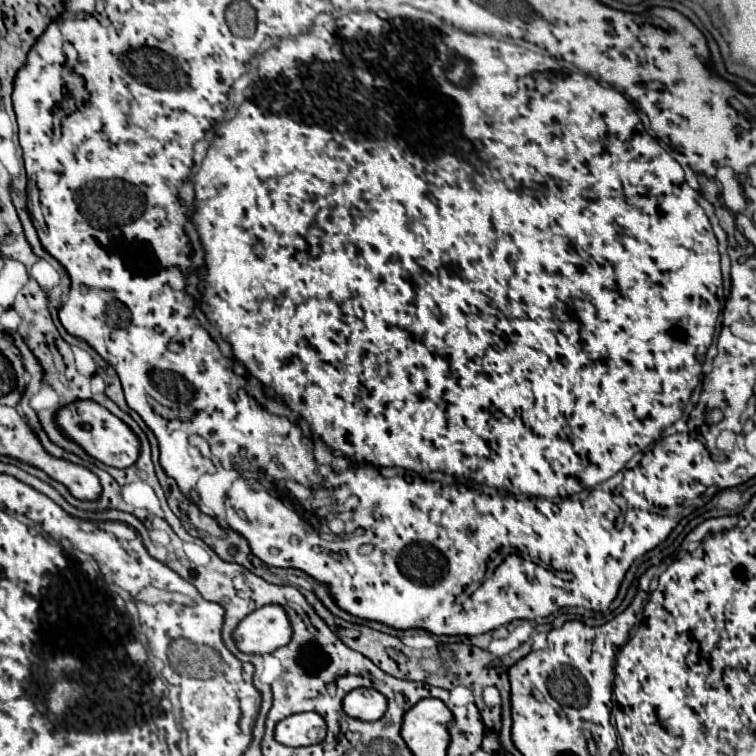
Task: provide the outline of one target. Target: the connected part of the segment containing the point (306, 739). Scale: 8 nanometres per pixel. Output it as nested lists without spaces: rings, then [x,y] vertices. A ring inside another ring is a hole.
[[[301,712],[287,716],[275,728],[277,742],[285,746],[313,746],[327,736],[325,720],[315,712]]]

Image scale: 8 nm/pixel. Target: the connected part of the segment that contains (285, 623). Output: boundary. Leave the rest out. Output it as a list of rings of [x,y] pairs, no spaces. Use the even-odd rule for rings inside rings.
[[[267,604],[251,612],[235,630],[237,648],[245,654],[269,654],[289,644],[291,636],[289,616],[279,604]]]

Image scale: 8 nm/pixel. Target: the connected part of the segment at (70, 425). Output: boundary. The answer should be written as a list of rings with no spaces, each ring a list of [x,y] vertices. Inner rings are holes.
[[[79,400],[79,402],[65,406],[63,410],[57,412],[57,424],[71,440],[81,444],[89,456],[101,460],[107,466],[129,468],[137,462],[137,458],[141,454],[141,442],[139,442],[137,434],[123,420],[119,420],[115,414],[111,414],[107,408],[103,408],[95,402]]]

